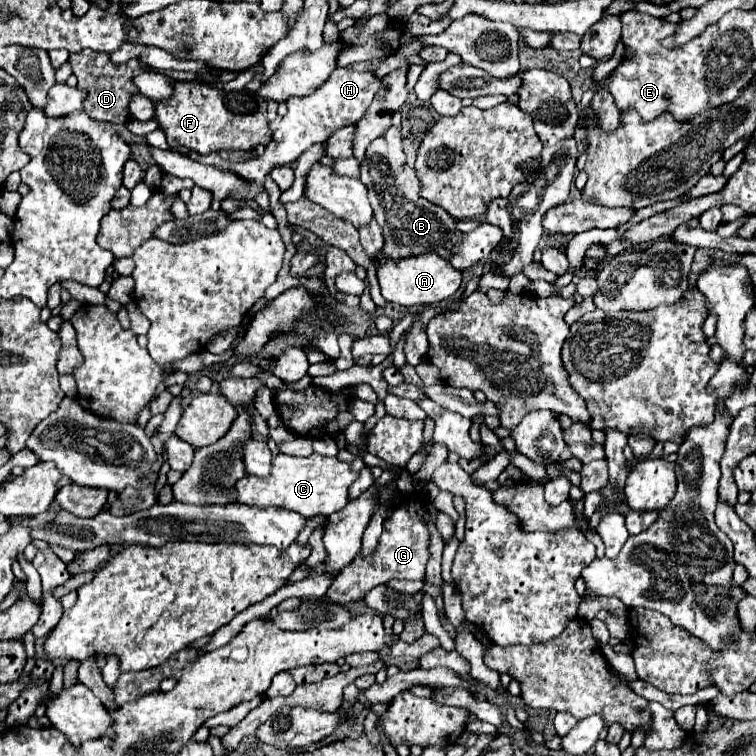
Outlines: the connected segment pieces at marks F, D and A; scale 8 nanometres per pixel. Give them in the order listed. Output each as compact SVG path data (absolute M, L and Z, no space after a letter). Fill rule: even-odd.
M176 82L174 94L154 102L154 120L166 134L170 146L188 146L200 154L222 150L254 150L258 144L268 144L272 132L266 122L266 106L256 104L256 96L248 90L224 92L198 82Z
M82 50L78 54L70 54L70 60L74 76L78 78L78 88L86 90L84 98L84 110L94 118L94 120L106 120L114 124L126 124L130 120L128 114L128 102L130 96L138 92L136 84L132 82L134 74L142 74L144 68L142 64L134 58L126 64L112 64L110 56L106 52L94 52L94 50Z
M420 254L420 256L410 256L410 258L400 258L400 260L386 260L384 264L378 266L378 284L382 290L382 296L388 302L400 304L400 306L434 306L440 304L442 300L448 300L462 282L462 272L454 270L444 258L434 256L434 254Z

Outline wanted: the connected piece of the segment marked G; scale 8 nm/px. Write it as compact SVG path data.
M412 490L408 494L400 494L398 502L392 504L388 518L384 520L384 532L380 542L372 554L358 554L354 562L350 562L338 578L334 578L332 586L326 592L326 600L336 604L350 604L362 600L362 596L378 584L388 584L392 579L424 580L426 562L430 558L430 532L424 522L424 514L430 500L426 492Z

